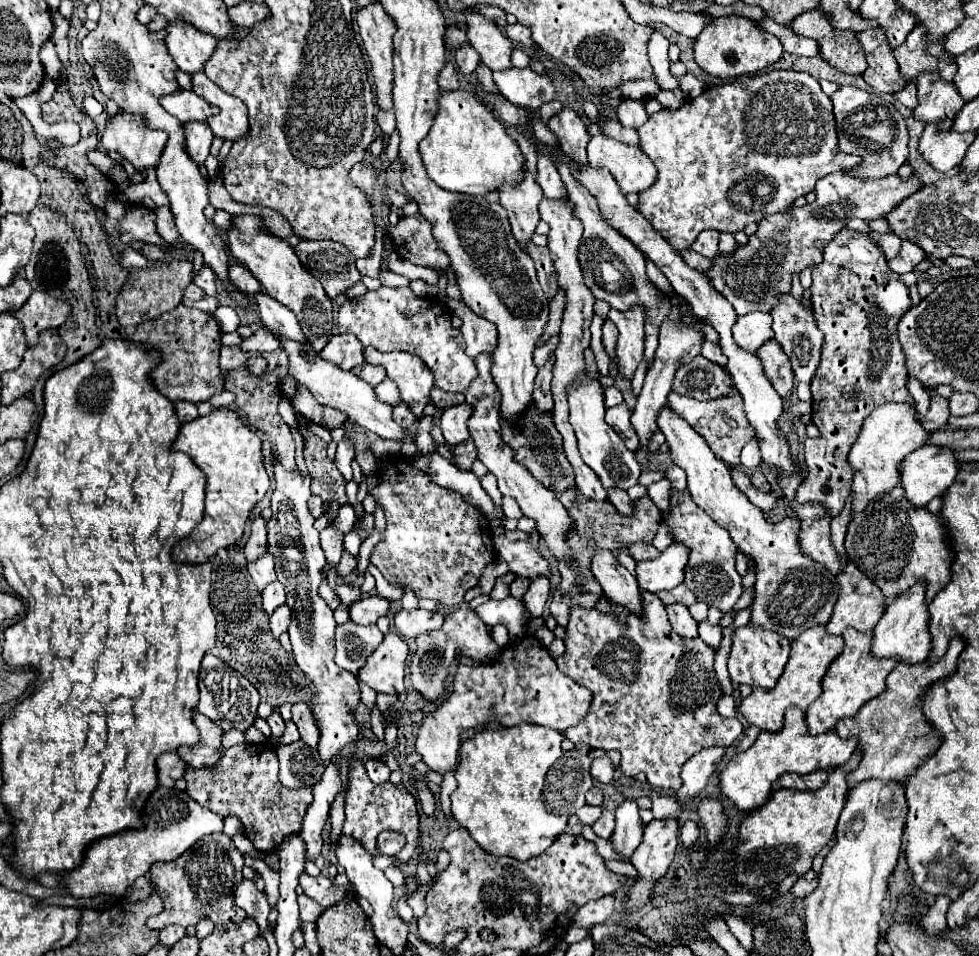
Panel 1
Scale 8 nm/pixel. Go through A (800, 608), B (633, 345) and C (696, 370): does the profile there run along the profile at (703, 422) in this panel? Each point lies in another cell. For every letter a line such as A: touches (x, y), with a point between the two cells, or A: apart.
A: touches (701, 436)
B: apart
C: touches (702, 400)

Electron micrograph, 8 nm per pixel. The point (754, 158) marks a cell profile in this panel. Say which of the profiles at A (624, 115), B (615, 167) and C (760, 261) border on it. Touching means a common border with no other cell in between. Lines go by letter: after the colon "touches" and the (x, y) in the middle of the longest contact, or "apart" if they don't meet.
A: touches (644, 122)
B: touches (653, 164)
C: touches (827, 175)

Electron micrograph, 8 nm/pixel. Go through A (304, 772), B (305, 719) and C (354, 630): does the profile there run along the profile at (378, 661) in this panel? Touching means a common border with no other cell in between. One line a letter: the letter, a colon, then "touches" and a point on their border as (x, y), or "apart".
A: apart
B: apart
C: touches (371, 653)

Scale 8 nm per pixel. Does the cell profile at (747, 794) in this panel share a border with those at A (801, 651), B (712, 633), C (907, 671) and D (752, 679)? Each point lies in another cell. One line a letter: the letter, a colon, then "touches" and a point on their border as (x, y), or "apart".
A: touches (783, 718)
B: apart
C: touches (848, 737)
D: apart

